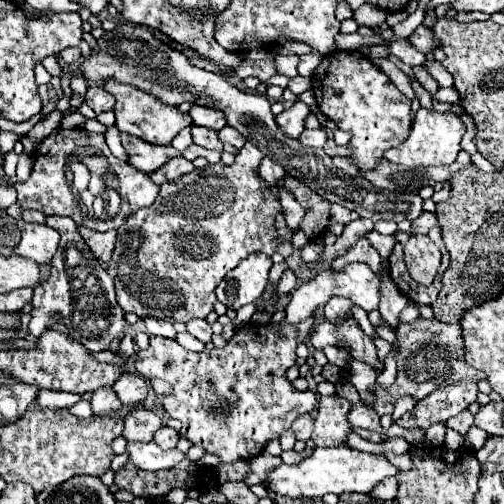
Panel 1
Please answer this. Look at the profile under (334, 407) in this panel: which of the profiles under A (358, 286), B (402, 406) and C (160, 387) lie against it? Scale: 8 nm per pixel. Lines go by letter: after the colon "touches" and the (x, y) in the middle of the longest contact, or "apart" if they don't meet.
A: apart
B: apart
C: touches (317, 404)

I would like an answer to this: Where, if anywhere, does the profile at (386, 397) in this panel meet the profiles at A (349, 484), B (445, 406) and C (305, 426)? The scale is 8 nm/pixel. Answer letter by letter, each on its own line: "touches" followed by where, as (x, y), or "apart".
A: apart
B: touches (444, 386)
C: apart

